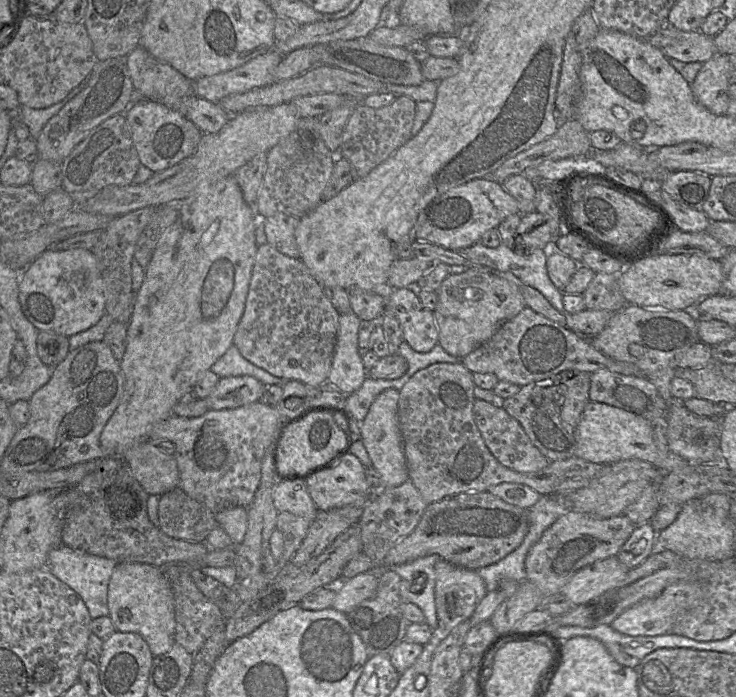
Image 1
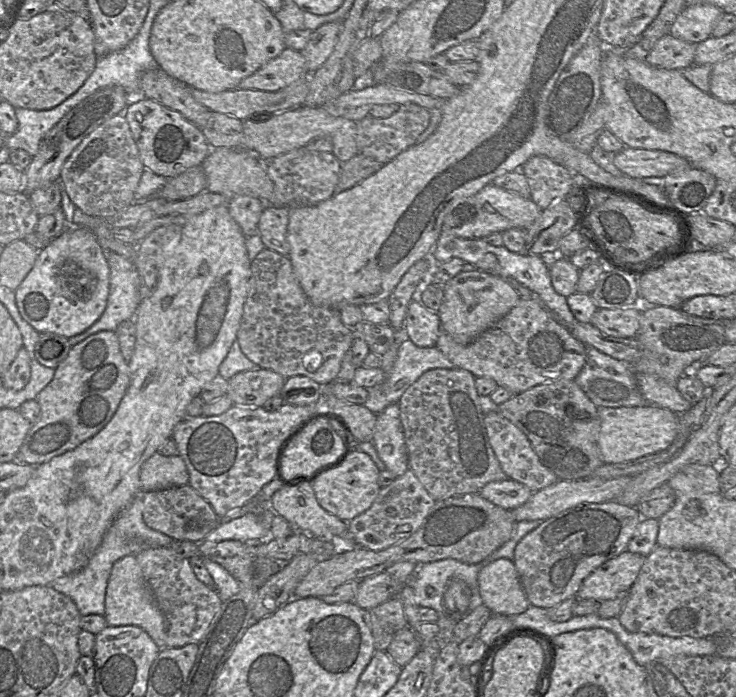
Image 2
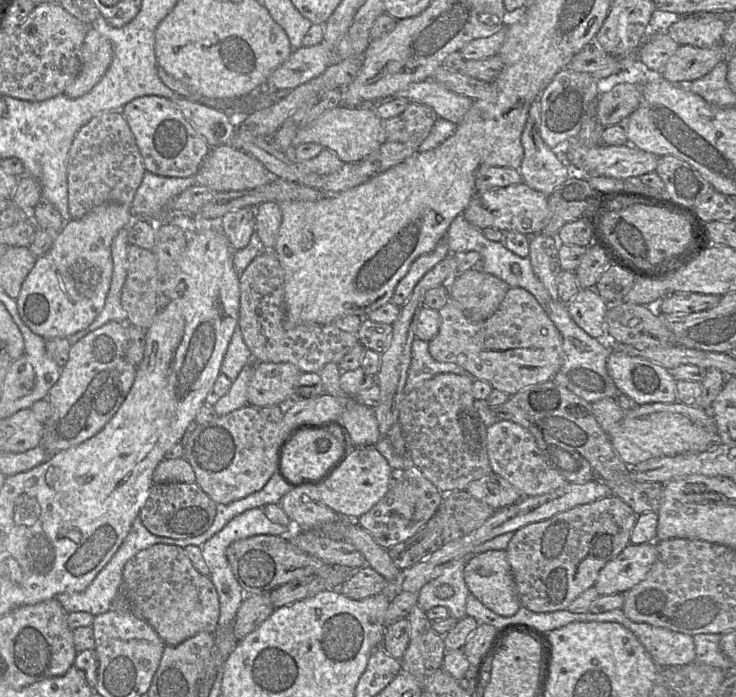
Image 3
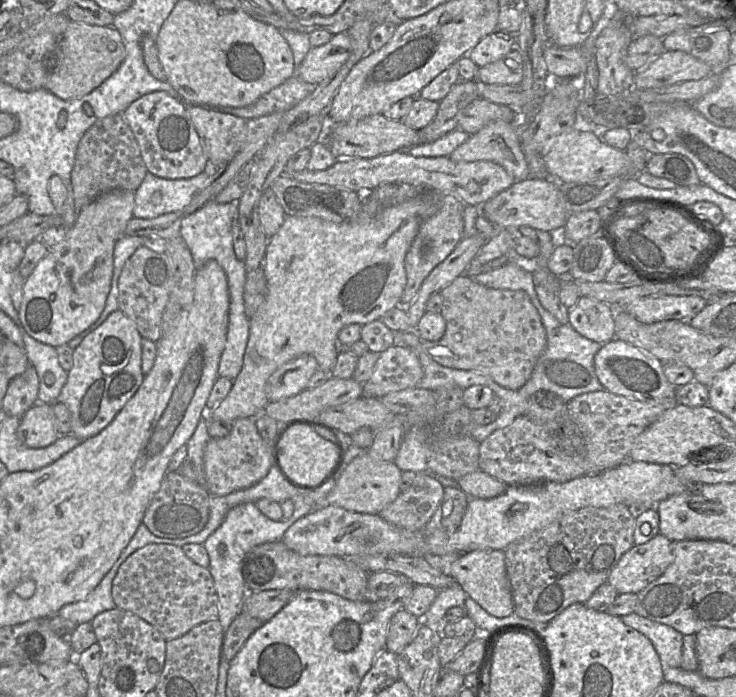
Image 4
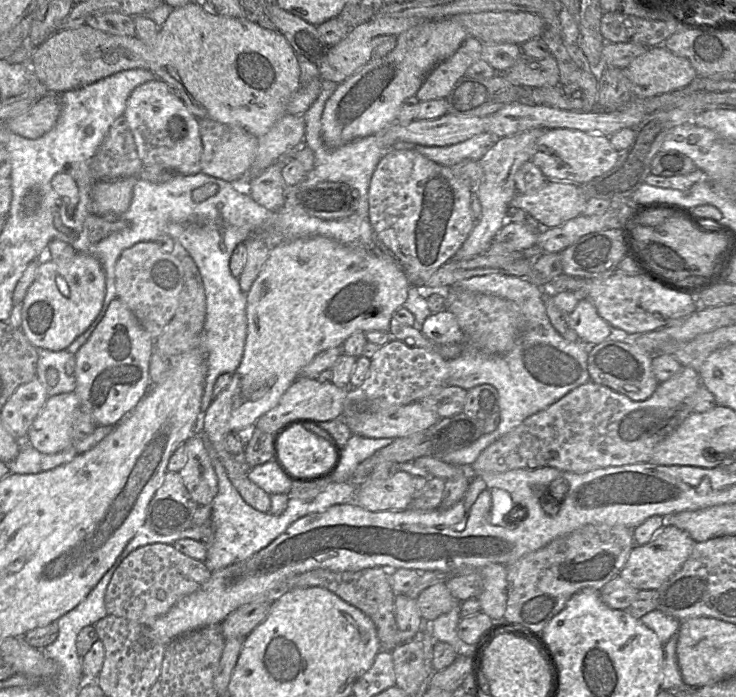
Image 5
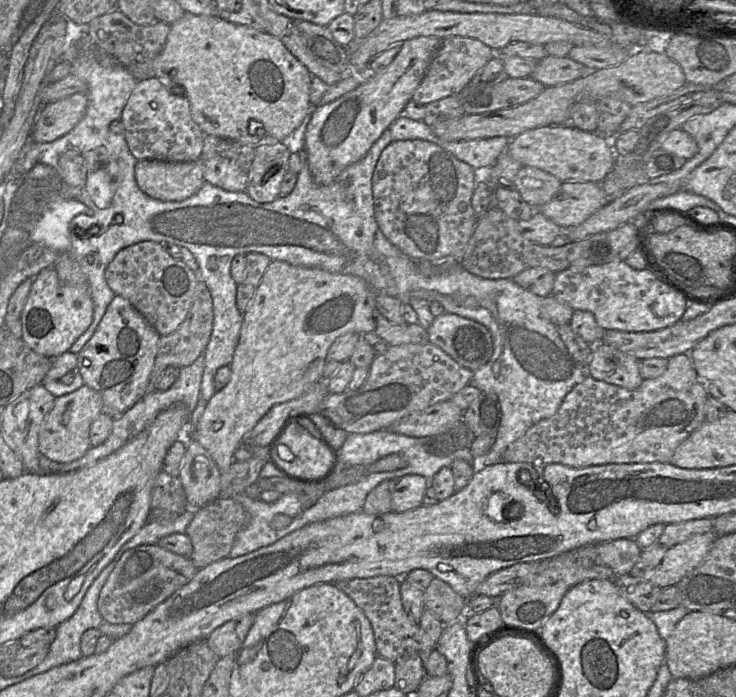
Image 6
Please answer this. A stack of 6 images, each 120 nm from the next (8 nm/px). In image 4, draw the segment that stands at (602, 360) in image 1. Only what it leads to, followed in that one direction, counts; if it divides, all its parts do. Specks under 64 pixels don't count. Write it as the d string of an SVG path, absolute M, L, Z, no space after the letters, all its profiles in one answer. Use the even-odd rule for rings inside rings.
M466 274L457 277L439 293L442 296L440 313L446 322L446 330L442 338L437 341L429 341L419 337L416 331L394 332L394 344L411 348L415 353L425 352L442 366L476 371L488 375L504 388L520 389L529 379L534 365L547 343L545 328L528 295L522 290L487 288Z

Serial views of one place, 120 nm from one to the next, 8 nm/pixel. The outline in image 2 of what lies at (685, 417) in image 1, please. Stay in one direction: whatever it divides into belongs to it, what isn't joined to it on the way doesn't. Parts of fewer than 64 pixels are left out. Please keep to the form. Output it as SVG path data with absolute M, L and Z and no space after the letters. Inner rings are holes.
M592 346L586 347L586 361L574 381L596 407L640 407L648 403L642 396L631 365L614 359Z

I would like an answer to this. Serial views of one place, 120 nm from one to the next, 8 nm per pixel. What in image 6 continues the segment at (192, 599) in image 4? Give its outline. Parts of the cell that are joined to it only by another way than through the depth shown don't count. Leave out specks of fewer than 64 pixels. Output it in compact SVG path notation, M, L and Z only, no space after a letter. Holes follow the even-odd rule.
M146 544L127 550L109 575L98 598L98 610L112 624L136 624L155 607L189 583L198 568L188 557L159 545Z

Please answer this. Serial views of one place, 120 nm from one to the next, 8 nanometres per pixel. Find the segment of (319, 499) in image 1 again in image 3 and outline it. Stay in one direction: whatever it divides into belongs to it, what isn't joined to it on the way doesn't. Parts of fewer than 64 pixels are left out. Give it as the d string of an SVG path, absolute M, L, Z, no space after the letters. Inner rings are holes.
M374 446L353 447L343 461L318 487L324 504L342 518L358 519L372 509L391 489L392 468Z

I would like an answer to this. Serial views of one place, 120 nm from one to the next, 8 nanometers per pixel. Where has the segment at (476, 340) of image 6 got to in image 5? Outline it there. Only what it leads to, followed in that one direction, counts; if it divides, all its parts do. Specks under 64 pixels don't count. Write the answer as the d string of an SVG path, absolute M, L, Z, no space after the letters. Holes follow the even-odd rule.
M446 309L431 313L418 328L427 339L438 345L464 341L464 334L455 316Z

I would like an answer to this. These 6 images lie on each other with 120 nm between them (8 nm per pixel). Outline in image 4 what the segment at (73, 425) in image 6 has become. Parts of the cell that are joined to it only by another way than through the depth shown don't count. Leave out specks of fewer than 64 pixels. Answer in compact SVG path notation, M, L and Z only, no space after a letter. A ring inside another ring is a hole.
M37 402L22 417L17 429L18 438L30 448L44 448L58 437L53 404Z

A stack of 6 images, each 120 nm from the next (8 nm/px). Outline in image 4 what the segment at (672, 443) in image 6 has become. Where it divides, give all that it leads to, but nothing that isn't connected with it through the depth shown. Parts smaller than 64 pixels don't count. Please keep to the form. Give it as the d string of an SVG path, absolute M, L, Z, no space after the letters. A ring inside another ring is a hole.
M605 389L584 393L566 404L568 414L584 440L581 452L564 452L543 426L526 416L519 416L510 425L494 431L480 443L479 470L506 485L566 482L580 476L597 474L627 461L636 437L660 415L676 405L675 392L646 402L631 400Z

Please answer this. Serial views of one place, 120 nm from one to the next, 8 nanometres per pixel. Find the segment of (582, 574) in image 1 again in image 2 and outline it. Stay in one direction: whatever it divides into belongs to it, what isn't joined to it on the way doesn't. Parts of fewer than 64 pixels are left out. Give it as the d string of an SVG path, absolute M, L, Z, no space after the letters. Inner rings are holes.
M625 550L607 560L583 580L576 597L603 601L628 593L642 569L645 558Z

